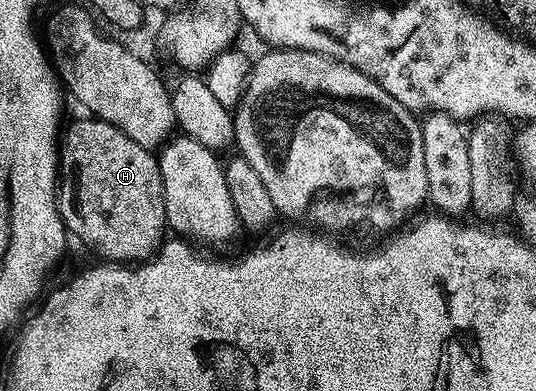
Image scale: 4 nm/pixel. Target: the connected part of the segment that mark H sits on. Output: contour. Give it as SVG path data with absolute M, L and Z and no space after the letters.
M98 118L66 125L61 140L59 213L72 237L84 240L107 262L150 260L168 231L163 183L156 153Z

